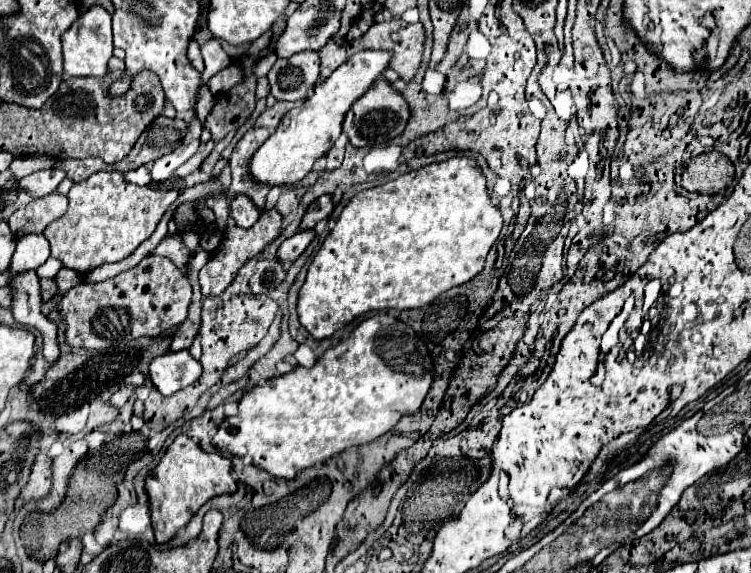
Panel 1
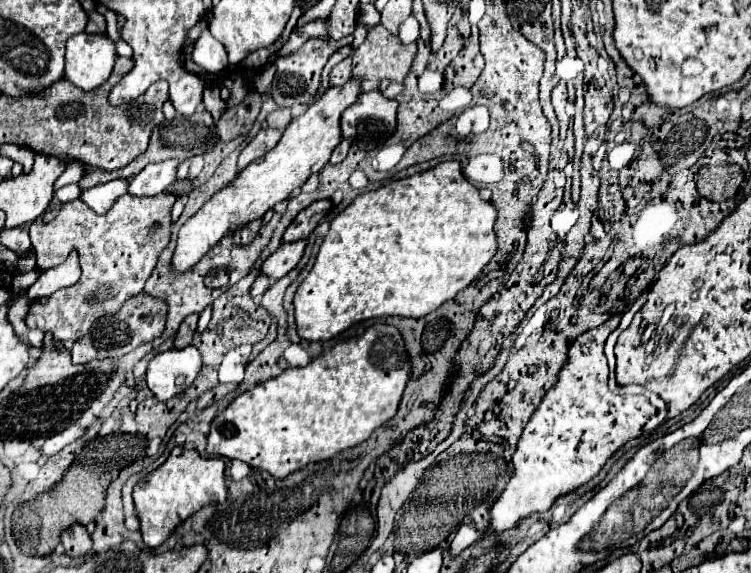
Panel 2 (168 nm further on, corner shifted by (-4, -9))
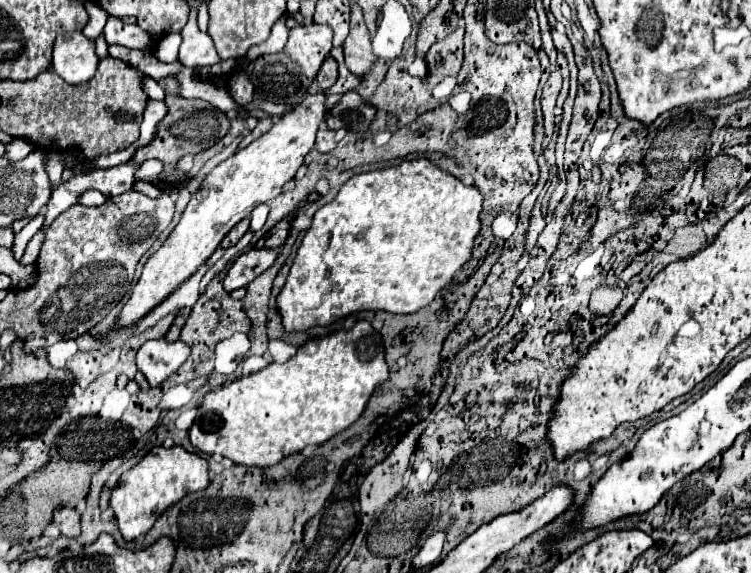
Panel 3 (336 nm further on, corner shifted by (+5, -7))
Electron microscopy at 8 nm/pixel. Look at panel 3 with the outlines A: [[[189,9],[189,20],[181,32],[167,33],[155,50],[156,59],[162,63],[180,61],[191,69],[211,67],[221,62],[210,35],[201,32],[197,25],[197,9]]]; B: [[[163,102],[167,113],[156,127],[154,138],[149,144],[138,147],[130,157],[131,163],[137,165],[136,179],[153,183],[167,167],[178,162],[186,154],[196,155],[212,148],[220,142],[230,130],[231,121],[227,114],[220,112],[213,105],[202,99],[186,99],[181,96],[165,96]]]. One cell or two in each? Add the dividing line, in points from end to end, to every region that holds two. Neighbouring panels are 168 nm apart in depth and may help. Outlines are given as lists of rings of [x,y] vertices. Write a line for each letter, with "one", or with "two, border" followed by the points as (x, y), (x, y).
A: two, border (180, 32), (181, 42), (178, 47), (178, 60)
B: two, border (137, 165), (146, 159), (152, 158), (157, 159), (166, 167)

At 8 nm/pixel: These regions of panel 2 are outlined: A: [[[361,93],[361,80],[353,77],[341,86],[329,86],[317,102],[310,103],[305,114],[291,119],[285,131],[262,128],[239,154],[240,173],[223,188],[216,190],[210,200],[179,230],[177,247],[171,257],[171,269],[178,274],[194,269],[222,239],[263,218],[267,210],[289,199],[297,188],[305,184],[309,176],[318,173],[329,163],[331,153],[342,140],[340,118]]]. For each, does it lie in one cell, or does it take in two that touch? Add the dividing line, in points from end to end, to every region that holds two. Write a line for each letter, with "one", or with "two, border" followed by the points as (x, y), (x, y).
A: two, border (282, 131), (273, 147), (261, 157), (251, 161), (240, 171)

